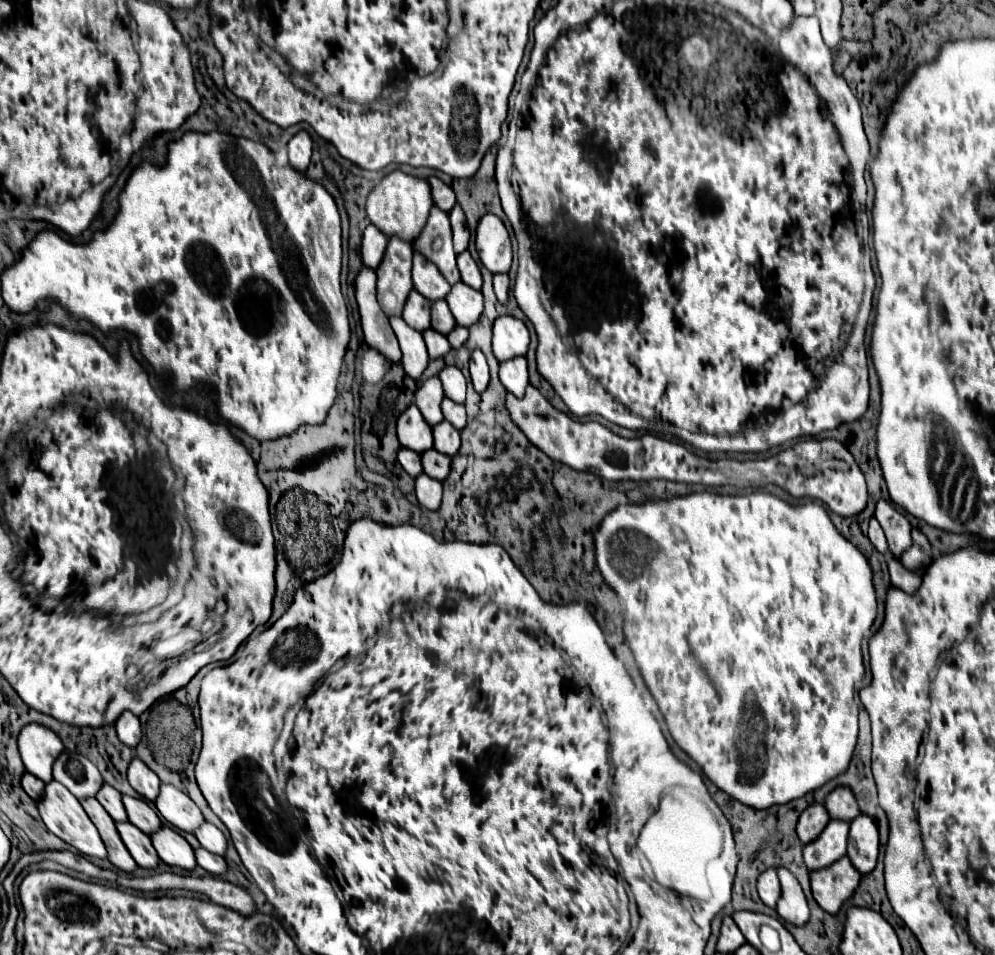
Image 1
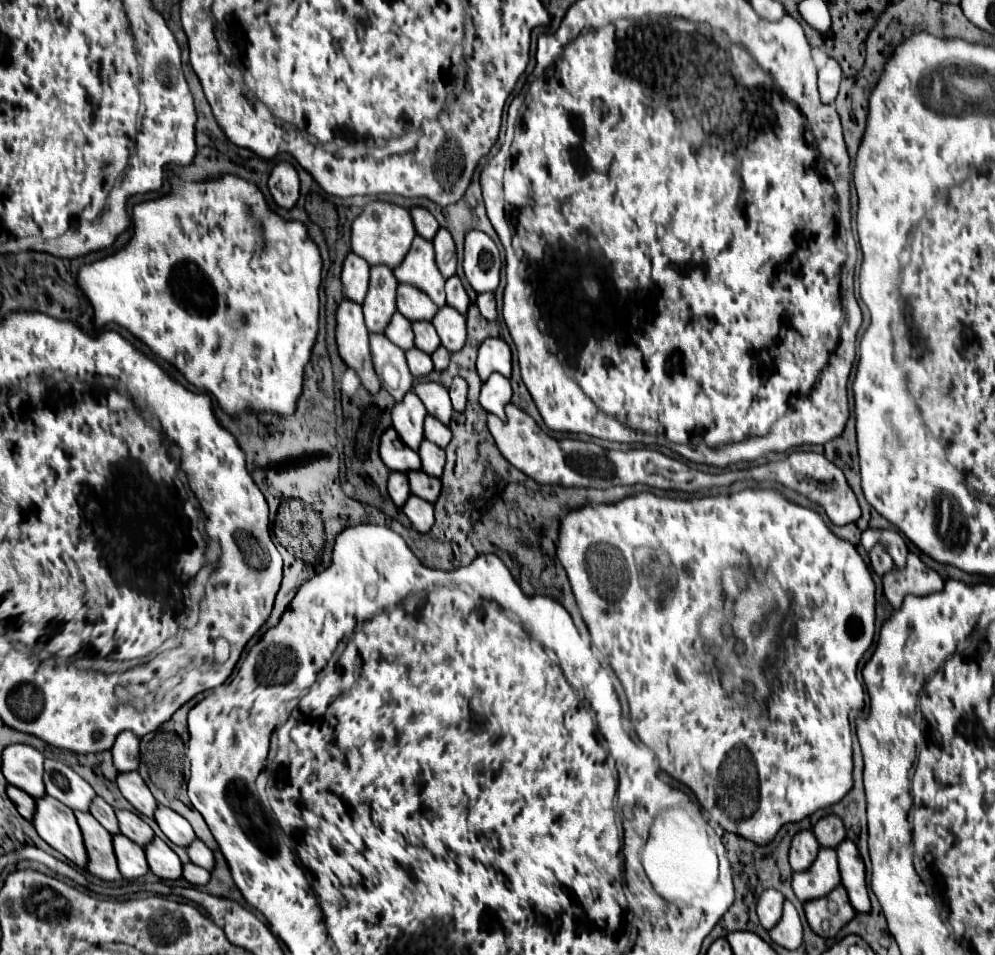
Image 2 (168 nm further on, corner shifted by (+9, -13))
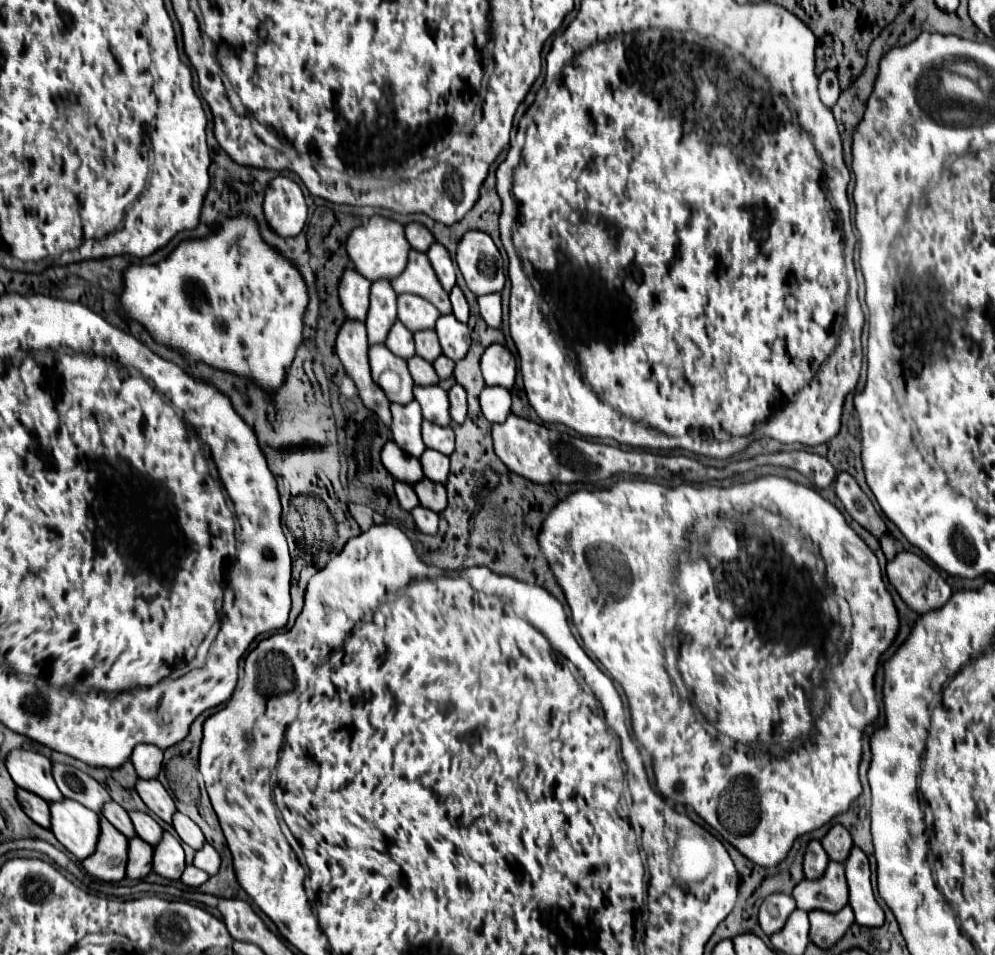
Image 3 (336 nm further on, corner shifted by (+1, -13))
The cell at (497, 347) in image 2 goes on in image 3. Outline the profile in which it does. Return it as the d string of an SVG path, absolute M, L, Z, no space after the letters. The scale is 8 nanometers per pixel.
M490 345L482 355L482 375L486 385L498 385L512 389L516 377L514 355L504 345Z

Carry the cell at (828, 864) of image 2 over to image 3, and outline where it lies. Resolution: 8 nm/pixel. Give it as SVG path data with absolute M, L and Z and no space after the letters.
M830 861L826 873L820 879L816 881L804 879L794 887L792 897L796 899L798 909L804 911L812 911L812 909L822 909L828 913L840 911L848 903L844 865Z

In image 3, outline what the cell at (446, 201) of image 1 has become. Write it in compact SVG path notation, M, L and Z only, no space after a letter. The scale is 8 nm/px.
M418 223L406 225L406 239L408 239L410 247L420 251L420 253L426 253L428 247L434 243L432 233L424 225L418 225Z

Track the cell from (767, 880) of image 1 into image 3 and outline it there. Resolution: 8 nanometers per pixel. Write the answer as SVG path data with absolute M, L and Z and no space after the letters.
M784 893L768 895L760 905L760 913L758 913L762 931L766 935L774 935L776 931L780 931L794 909L796 909L796 901L790 895Z

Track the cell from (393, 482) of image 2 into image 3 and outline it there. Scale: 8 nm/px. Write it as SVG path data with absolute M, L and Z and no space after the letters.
M396 481L394 489L396 489L396 497L398 497L402 509L410 511L410 509L414 509L416 505L420 505L420 503L418 503L418 497L416 497L416 493L414 493L414 489L412 489L412 485L402 483L402 481Z

